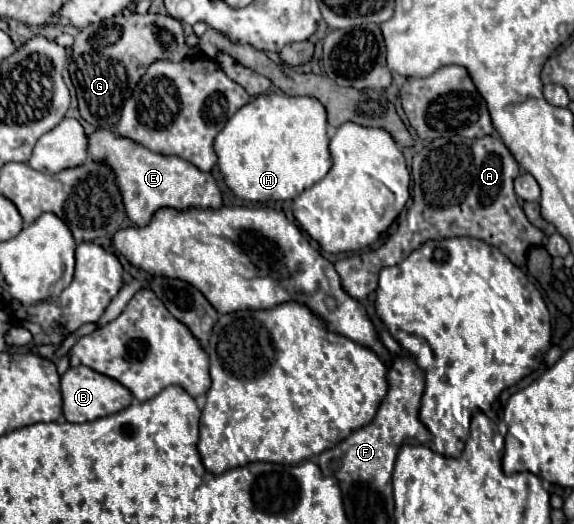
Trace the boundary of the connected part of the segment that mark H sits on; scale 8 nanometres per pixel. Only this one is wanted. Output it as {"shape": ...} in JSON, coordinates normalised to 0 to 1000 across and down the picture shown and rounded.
{"shape":[[[451,181],[395,231],[371,281],[392,353],[413,376],[444,387],[510,380],[577,323],[570,219],[545,185]]]}

